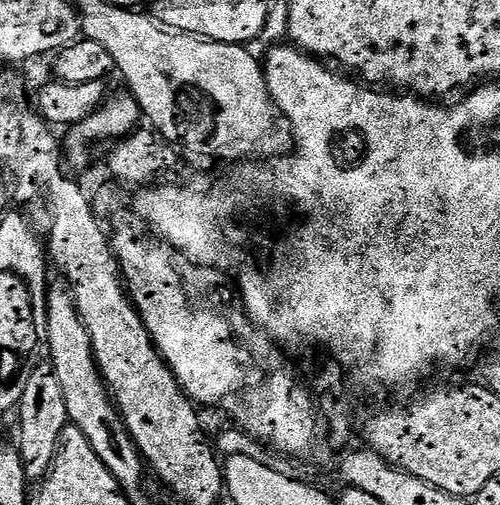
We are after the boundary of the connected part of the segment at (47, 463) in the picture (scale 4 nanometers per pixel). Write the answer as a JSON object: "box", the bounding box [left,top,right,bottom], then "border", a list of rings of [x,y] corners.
{"box":[16,364,70,483],"border":[[[39,364],[28,379],[28,387],[24,389],[22,402],[16,410],[18,427],[22,438],[16,442],[16,450],[22,457],[26,469],[26,480],[38,483],[54,468],[54,457],[58,454],[58,443],[70,420],[68,403],[64,401],[64,390],[60,387],[60,379],[49,364]]]}

